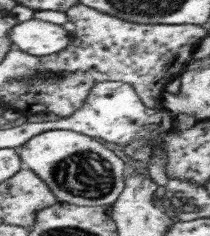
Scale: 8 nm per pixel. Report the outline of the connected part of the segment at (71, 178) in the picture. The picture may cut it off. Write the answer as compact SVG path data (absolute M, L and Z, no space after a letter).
M55 129L35 135L18 150L25 167L42 176L60 202L113 206L125 190L125 161L89 135Z

